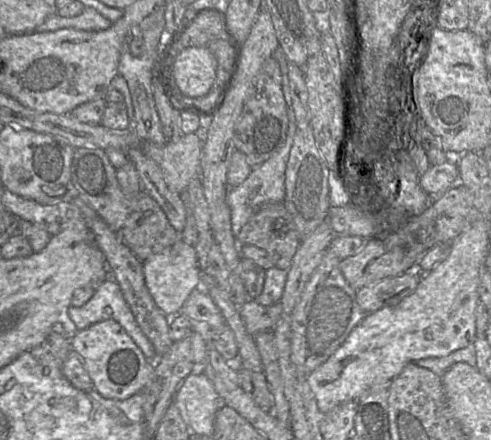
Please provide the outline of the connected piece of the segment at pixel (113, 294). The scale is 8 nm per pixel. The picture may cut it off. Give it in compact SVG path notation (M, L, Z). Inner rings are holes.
M113 278L99 283L91 299L83 306L70 306L68 316L78 331L104 320L115 320L131 337L148 361L155 363L159 358L153 345L139 328L123 297L120 286Z

